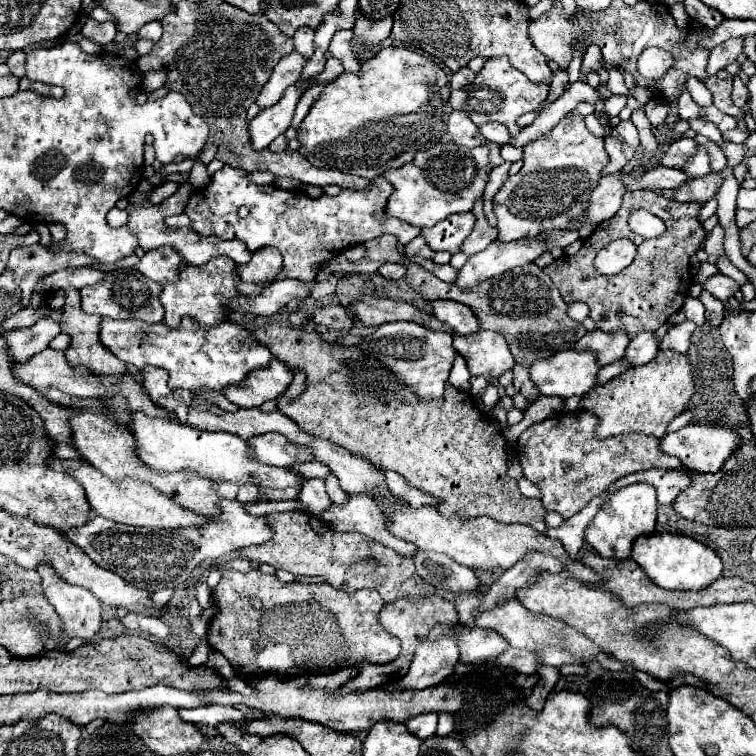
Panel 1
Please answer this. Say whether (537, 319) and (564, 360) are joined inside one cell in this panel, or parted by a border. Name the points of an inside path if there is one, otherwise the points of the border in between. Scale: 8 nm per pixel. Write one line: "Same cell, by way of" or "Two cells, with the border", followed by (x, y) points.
Two cells, with the border (531, 367), (535, 361), (552, 357), (559, 351), (574, 348)

